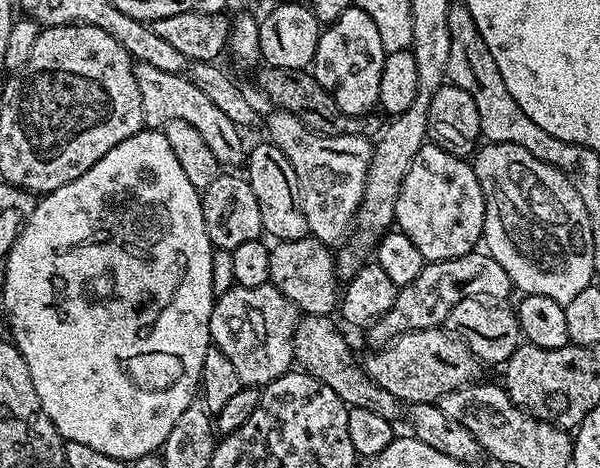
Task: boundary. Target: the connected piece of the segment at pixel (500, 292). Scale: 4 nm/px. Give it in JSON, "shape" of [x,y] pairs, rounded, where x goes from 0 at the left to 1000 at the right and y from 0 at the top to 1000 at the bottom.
{"shape":[[[792,532],[773,549],[747,558],[710,560],[700,575],[700,585],[693,590],[693,600],[665,613],[653,660],[647,660],[640,677],[628,682],[613,701],[613,716],[623,737],[637,737],[682,707],[715,699],[735,701],[743,688],[747,669],[753,669],[753,660],[767,641],[815,635],[823,643],[843,643],[850,622],[853,624],[853,607],[847,583],[833,575],[830,560],[815,541],[805,541],[802,534]]]}

